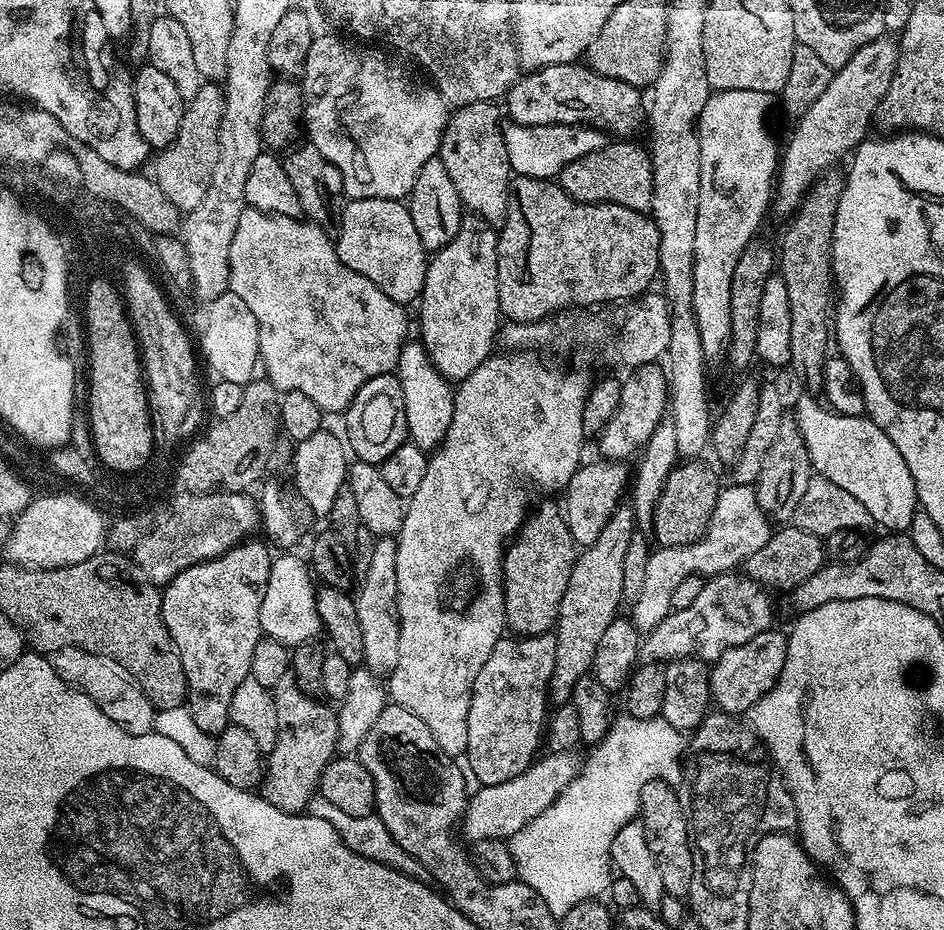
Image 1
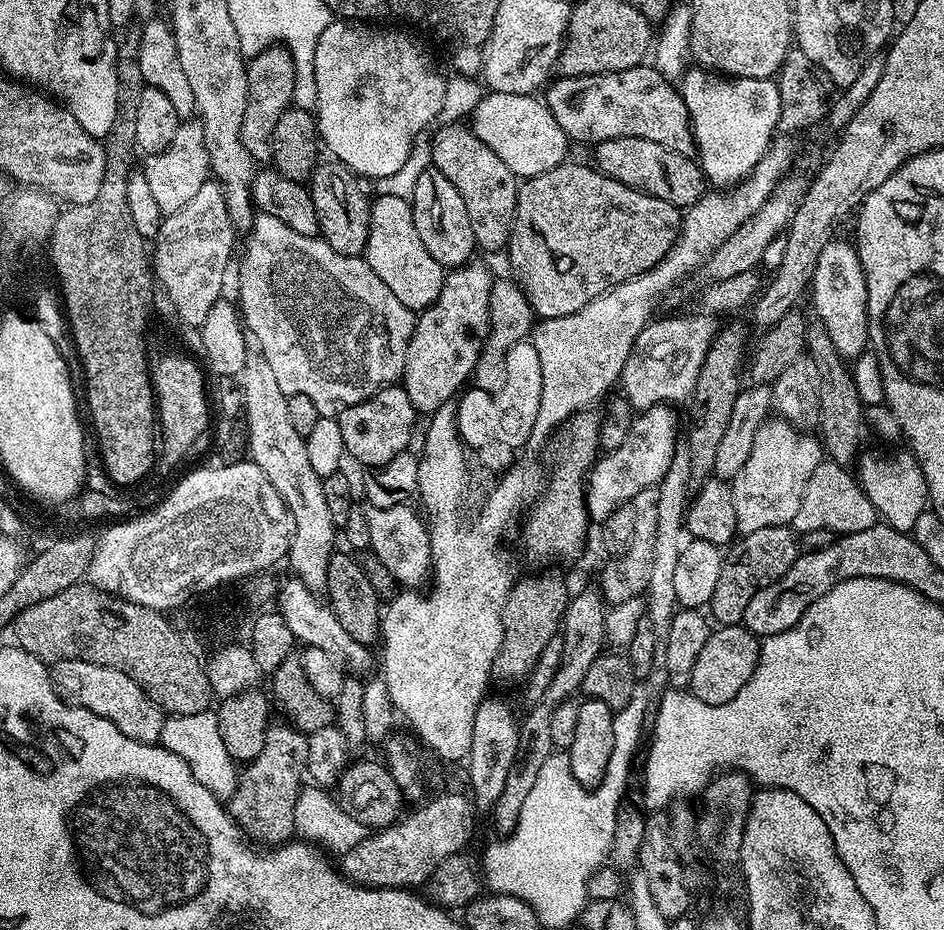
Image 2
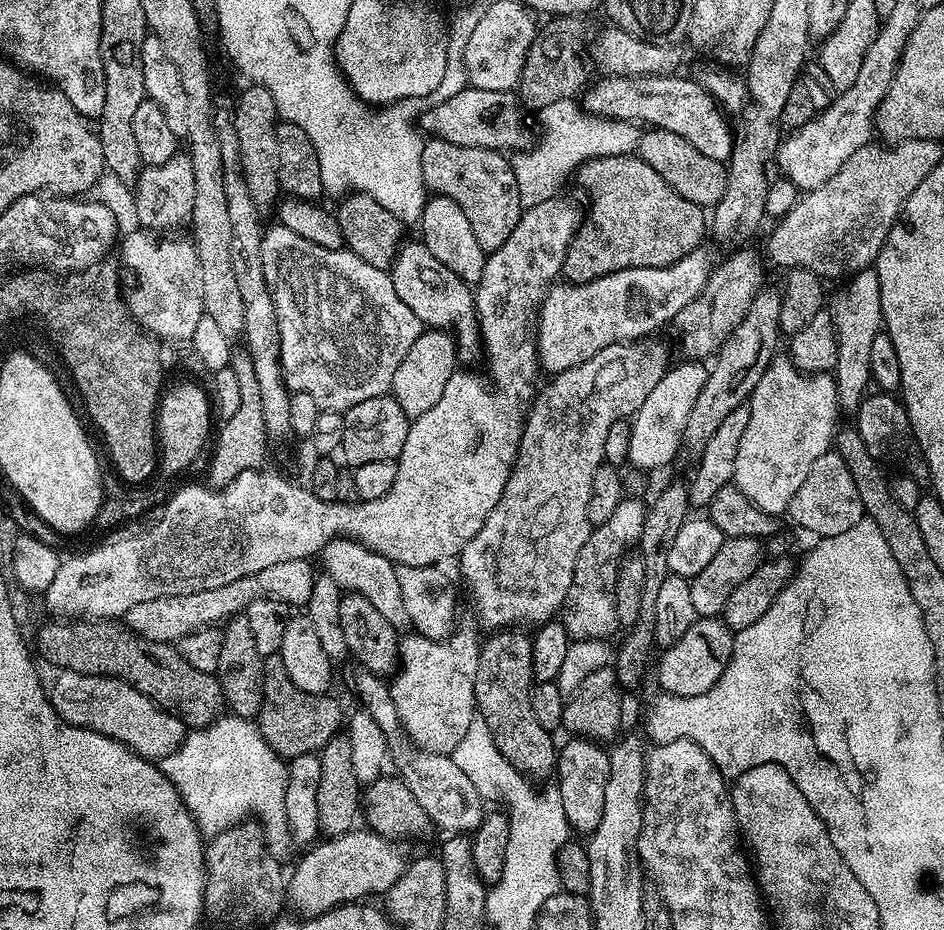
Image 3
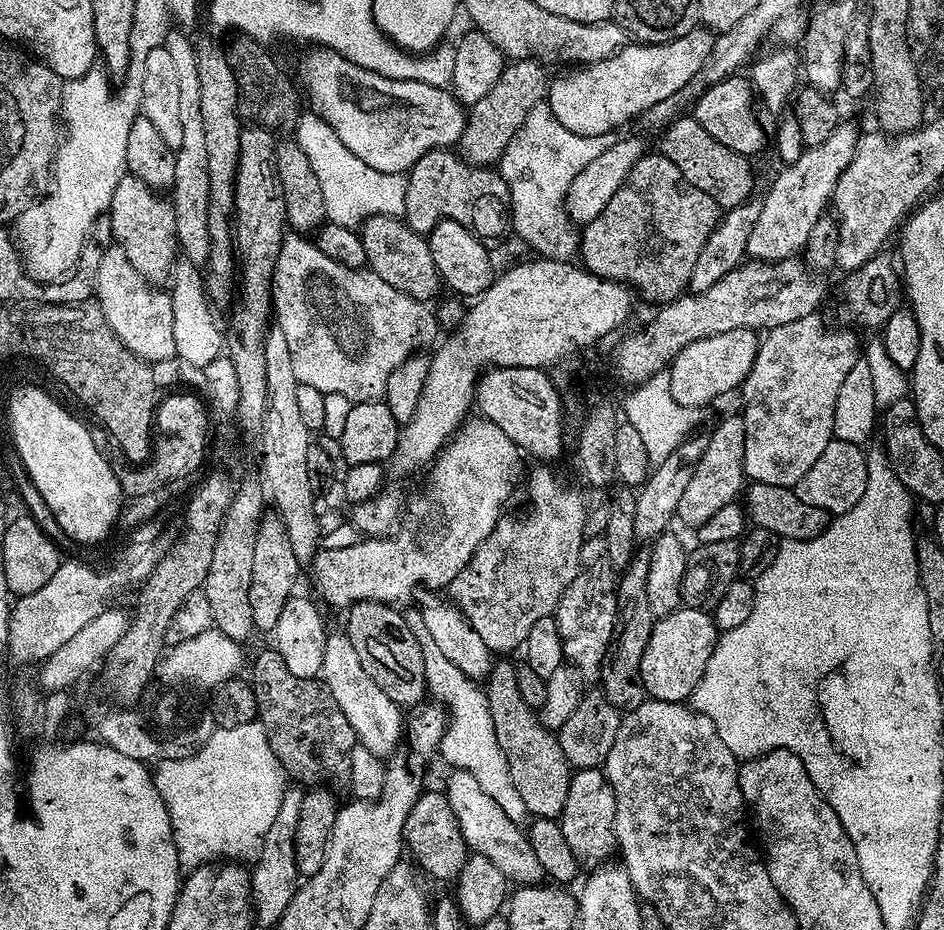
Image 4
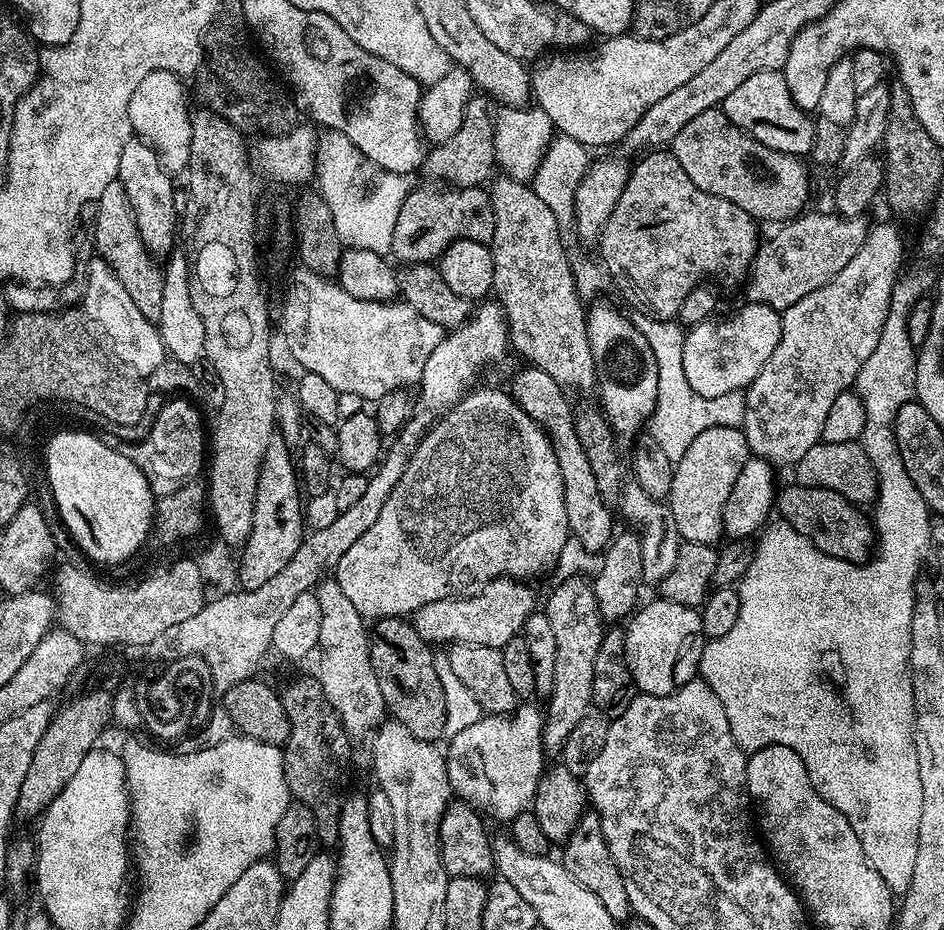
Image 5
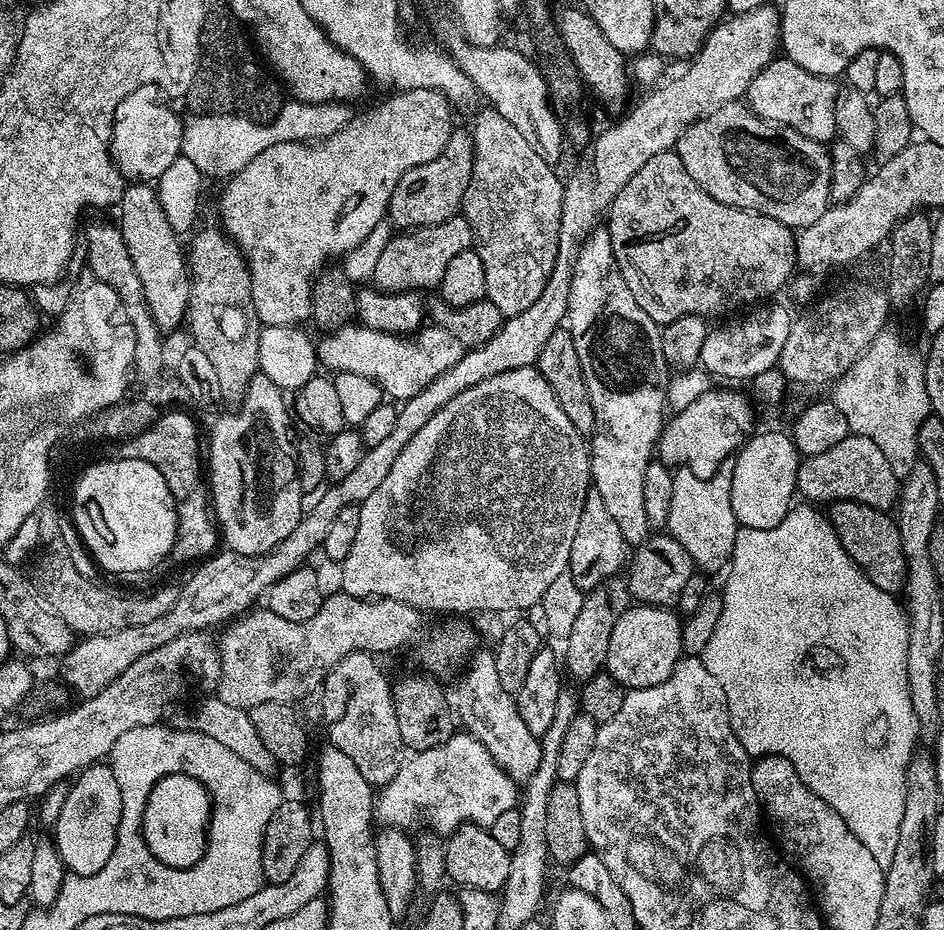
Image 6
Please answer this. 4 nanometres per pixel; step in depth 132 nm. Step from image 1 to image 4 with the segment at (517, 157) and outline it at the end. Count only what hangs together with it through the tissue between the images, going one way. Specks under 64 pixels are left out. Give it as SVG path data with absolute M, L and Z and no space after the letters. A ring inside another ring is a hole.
M312 46L309 49L300 60L300 76L304 79L303 91L307 103L309 100L312 103L309 104L311 111L322 117L332 127L334 134L342 138L342 146L346 146L350 154L362 158L366 166L374 166L374 170L383 172L404 174L414 166L414 162L418 162L418 158L422 158L424 152L433 152L436 148L451 149L459 145L466 108L447 87L439 88L411 78L393 78L388 74L383 76L380 70L363 68L350 62L333 48Z

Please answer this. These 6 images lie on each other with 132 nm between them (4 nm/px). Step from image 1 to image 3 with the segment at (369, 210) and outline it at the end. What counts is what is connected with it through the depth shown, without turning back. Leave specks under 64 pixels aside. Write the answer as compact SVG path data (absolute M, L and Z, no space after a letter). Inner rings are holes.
M409 239L400 245L396 259L392 261L390 275L398 298L418 314L421 325L432 330L447 330L456 342L459 359L480 360L482 356L479 318L476 316L476 297L473 289L454 270L442 266L434 254L419 239Z

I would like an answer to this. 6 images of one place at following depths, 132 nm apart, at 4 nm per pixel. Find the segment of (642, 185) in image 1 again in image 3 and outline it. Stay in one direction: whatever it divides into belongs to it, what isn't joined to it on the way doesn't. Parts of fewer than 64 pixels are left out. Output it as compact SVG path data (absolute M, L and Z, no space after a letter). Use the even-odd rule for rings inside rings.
M648 128L641 135L638 155L646 162L646 166L654 166L654 170L658 170L658 174L662 174L662 178L666 178L666 182L674 186L682 198L686 198L686 202L694 202L699 208L711 210L722 198L726 179L725 165L714 158L706 158L706 154L690 146L690 142L686 142L686 138L681 135L661 128Z

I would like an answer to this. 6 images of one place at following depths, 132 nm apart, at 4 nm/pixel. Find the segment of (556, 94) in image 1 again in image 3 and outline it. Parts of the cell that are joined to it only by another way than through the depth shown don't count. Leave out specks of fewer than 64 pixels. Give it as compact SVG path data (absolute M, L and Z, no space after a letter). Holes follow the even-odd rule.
M605 76L582 92L582 108L589 116L621 120L648 128L670 130L695 146L706 158L727 162L732 157L734 128L716 99L695 79L670 76ZM584 96L584 98L583 98ZM728 120L729 124L728 124Z

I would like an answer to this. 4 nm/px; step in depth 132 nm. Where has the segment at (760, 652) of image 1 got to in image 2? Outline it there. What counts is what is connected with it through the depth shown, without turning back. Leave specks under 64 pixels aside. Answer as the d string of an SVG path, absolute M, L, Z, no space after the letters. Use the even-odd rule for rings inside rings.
M740 624L717 627L702 646L698 662L694 662L694 670L688 683L691 695L710 706L722 706L730 702L730 698L734 698L734 694L738 694L738 690L746 686L750 674L754 674L760 657L760 646L761 641L755 634Z

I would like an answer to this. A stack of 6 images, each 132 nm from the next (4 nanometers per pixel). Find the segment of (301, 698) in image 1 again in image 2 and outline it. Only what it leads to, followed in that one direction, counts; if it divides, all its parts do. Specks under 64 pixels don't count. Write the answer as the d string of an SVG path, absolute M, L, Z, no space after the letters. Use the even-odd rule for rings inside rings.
M287 722L269 723L266 742L258 758L247 761L248 768L239 773L236 789L227 797L226 807L236 825L249 841L261 840L261 845L275 846L293 839L295 833L295 803L306 780L308 738Z

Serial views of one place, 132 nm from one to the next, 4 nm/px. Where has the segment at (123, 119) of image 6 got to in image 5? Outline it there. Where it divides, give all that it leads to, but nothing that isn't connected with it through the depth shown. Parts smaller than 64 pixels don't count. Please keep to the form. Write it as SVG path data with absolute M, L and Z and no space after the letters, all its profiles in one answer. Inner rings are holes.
M158 70L146 74L142 82L130 94L128 117L132 123L133 133L139 139L145 140L158 154L158 162L170 174L183 173L190 162L190 126L192 117L188 108L188 96L184 93L185 81L175 76L173 72Z

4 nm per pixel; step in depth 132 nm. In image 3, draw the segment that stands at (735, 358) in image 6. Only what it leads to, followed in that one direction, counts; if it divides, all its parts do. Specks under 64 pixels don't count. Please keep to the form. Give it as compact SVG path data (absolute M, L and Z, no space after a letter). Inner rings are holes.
M691 358L685 364L673 363L664 377L650 390L640 409L631 417L632 433L630 434L630 454L628 464L633 469L664 468L676 452L681 451L680 436L686 430L686 418L690 418L690 410L694 410L694 402L698 402L698 394L702 394L702 386L706 386L708 368L703 363Z

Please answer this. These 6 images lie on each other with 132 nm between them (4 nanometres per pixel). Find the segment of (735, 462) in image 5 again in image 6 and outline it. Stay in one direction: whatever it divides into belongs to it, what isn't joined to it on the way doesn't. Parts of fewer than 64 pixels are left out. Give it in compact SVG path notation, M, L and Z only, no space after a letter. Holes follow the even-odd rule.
M731 459L723 460L719 470L705 480L683 466L677 467L674 472L674 495L666 528L674 539L682 542L693 565L704 574L713 574L720 567L723 569L731 561L736 545L738 525L734 518L734 506L730 506L731 481Z

